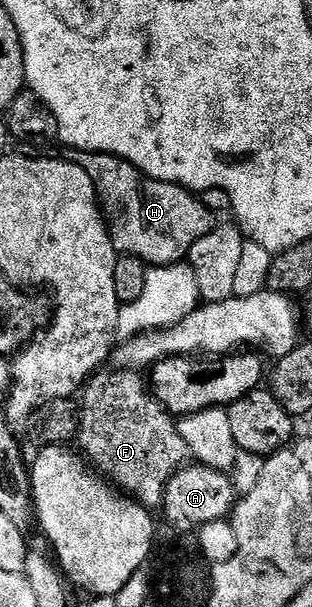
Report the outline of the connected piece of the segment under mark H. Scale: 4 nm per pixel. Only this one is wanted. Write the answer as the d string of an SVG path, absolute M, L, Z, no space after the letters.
M72 150L67 153L66 159L79 166L90 178L104 222L108 226L108 237L117 253L141 260L145 266L172 266L179 261L176 260L179 256L180 259L187 257L190 248L213 230L214 213L206 209L203 202L187 188L152 180L125 160L119 160L117 156L108 156L104 152Z

